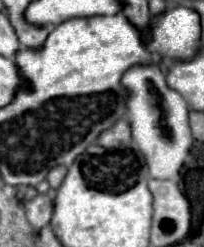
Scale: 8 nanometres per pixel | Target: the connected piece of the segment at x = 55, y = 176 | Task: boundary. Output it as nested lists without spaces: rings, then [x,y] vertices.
[[[57,166],[57,170],[51,170],[51,172],[49,172],[49,178],[47,178],[47,180],[49,180],[49,184],[51,184],[53,190],[59,190],[65,174],[67,174],[67,168],[65,168],[65,166]]]

